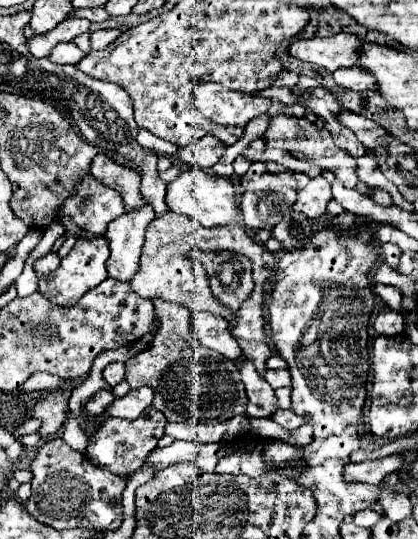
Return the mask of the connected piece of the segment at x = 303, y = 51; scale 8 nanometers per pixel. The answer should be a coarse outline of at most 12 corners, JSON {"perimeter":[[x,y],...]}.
{"perimeter":[[354,34],[302,38],[290,44],[294,58],[330,72],[356,66]]}

